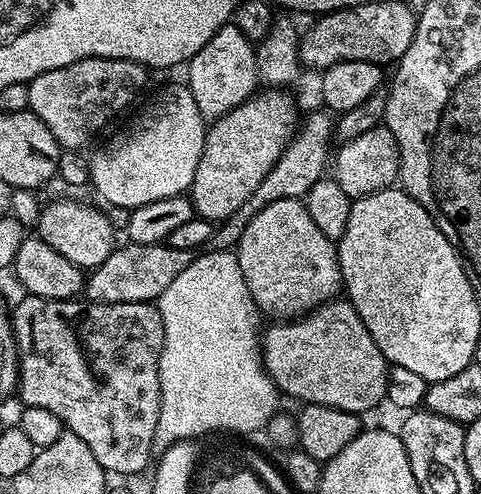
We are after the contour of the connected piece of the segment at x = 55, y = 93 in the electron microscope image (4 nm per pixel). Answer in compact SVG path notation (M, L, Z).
M82 59L73 65L65 65L61 69L53 69L49 73L41 73L27 84L29 89L29 110L38 119L45 121L45 129L53 133L63 149L83 149L87 142L114 117L123 111L135 99L135 94L147 83L148 68L142 63L134 63L128 59Z

